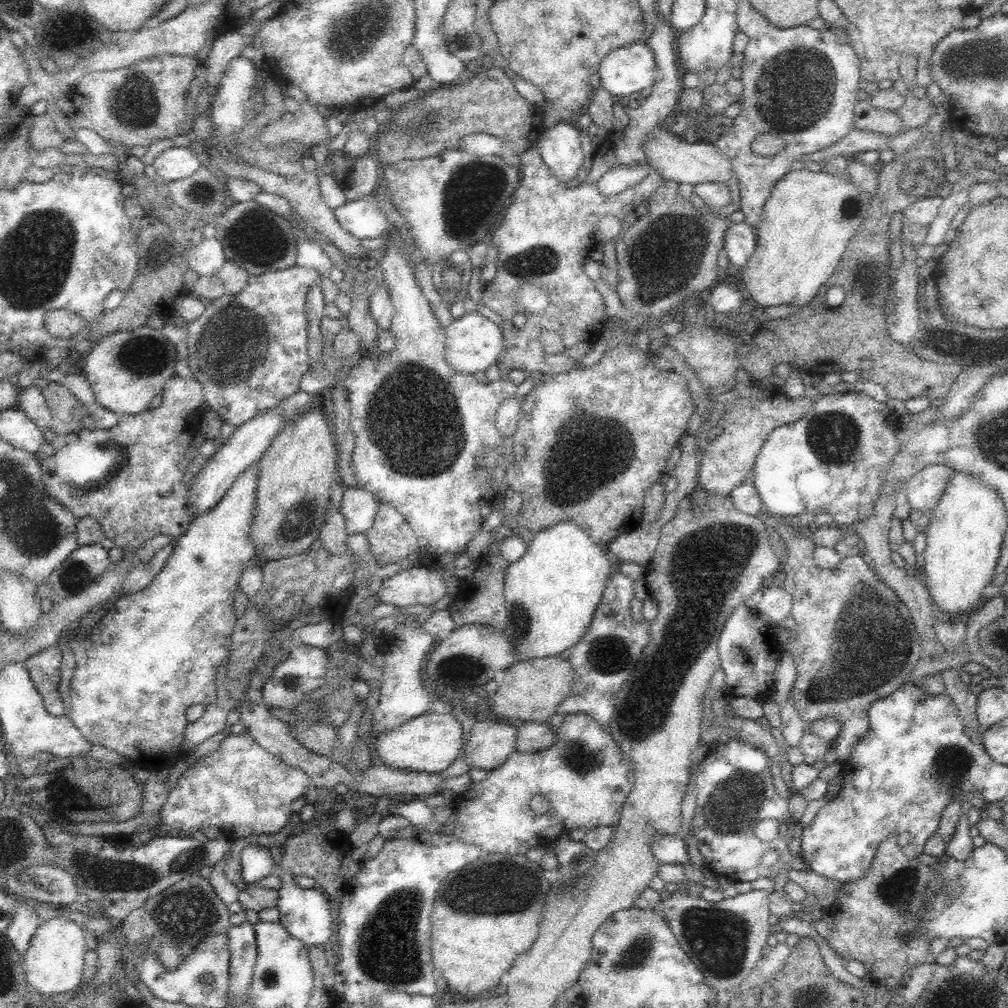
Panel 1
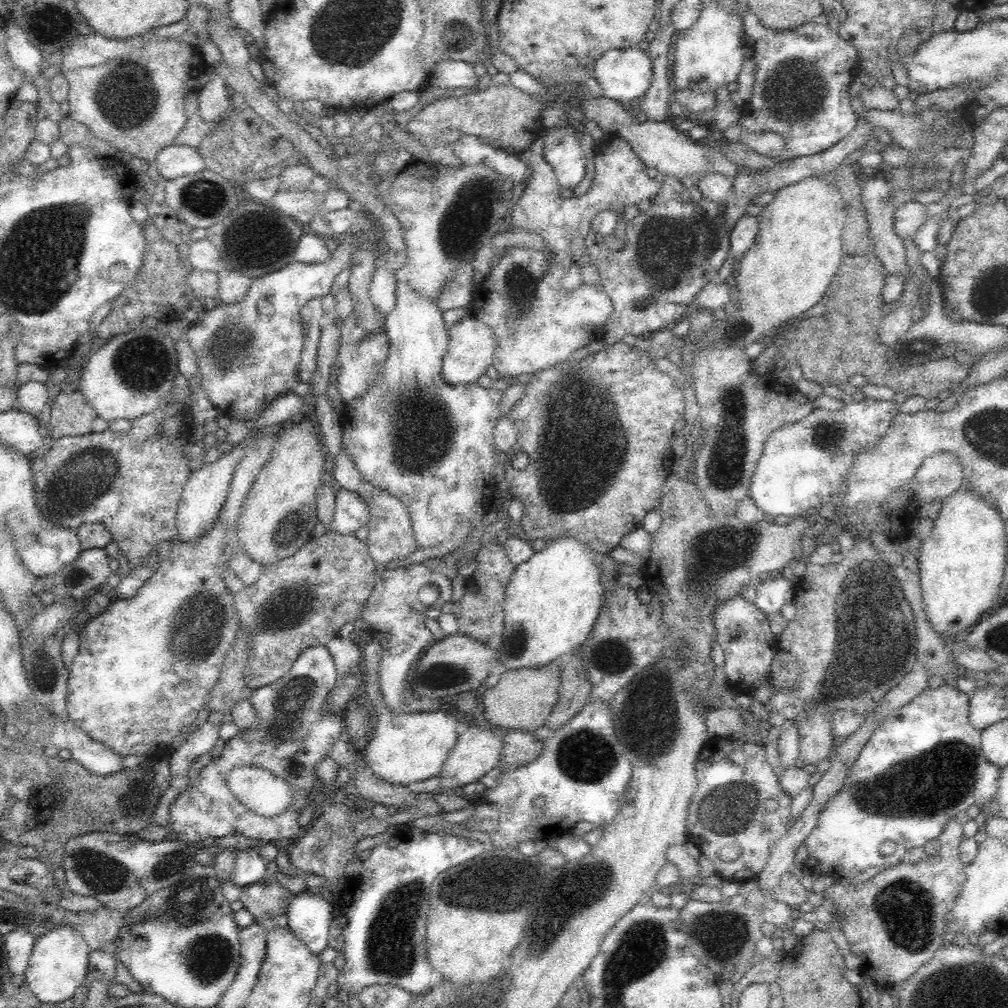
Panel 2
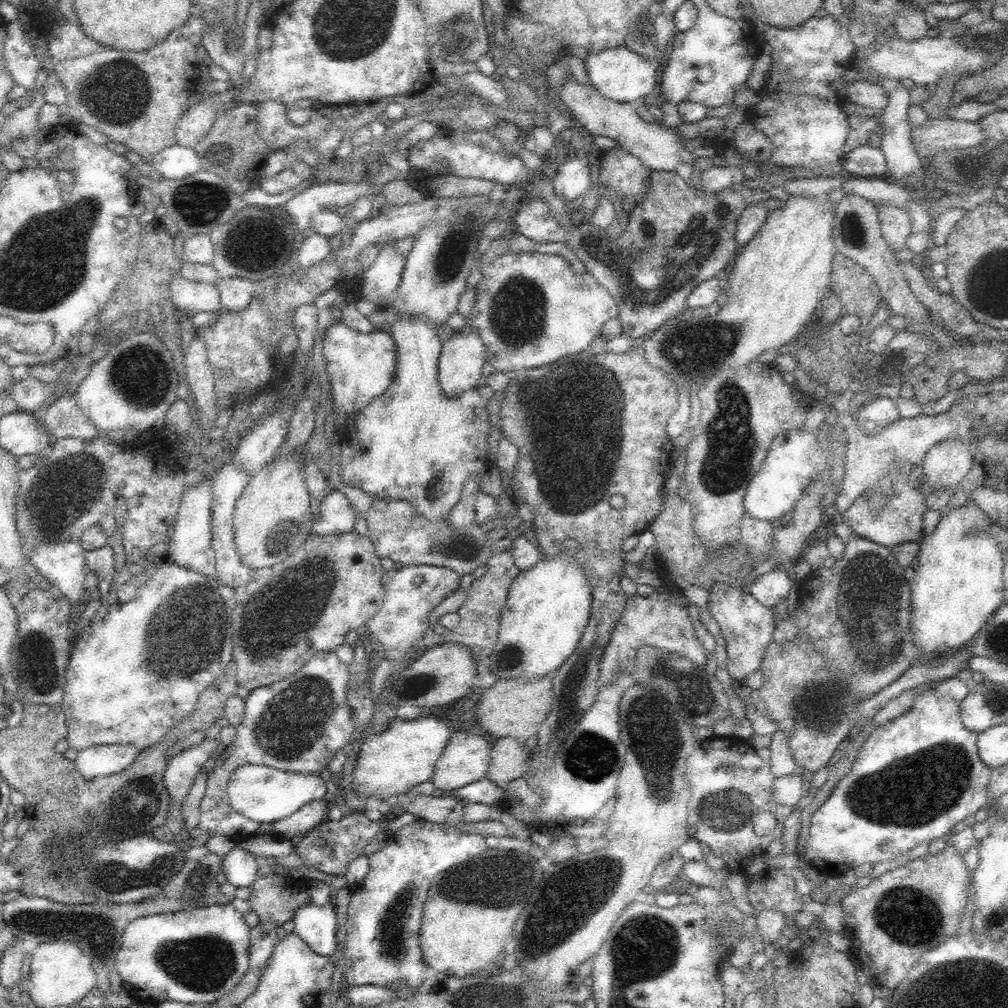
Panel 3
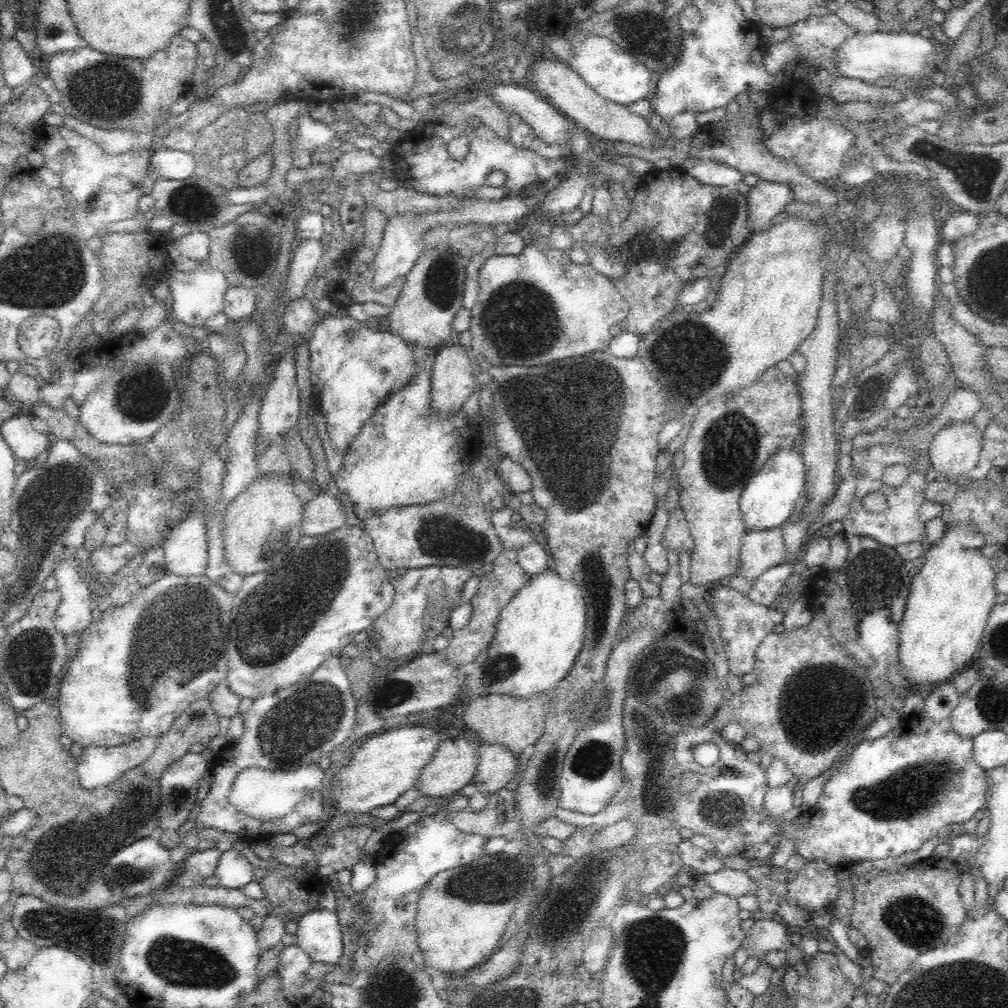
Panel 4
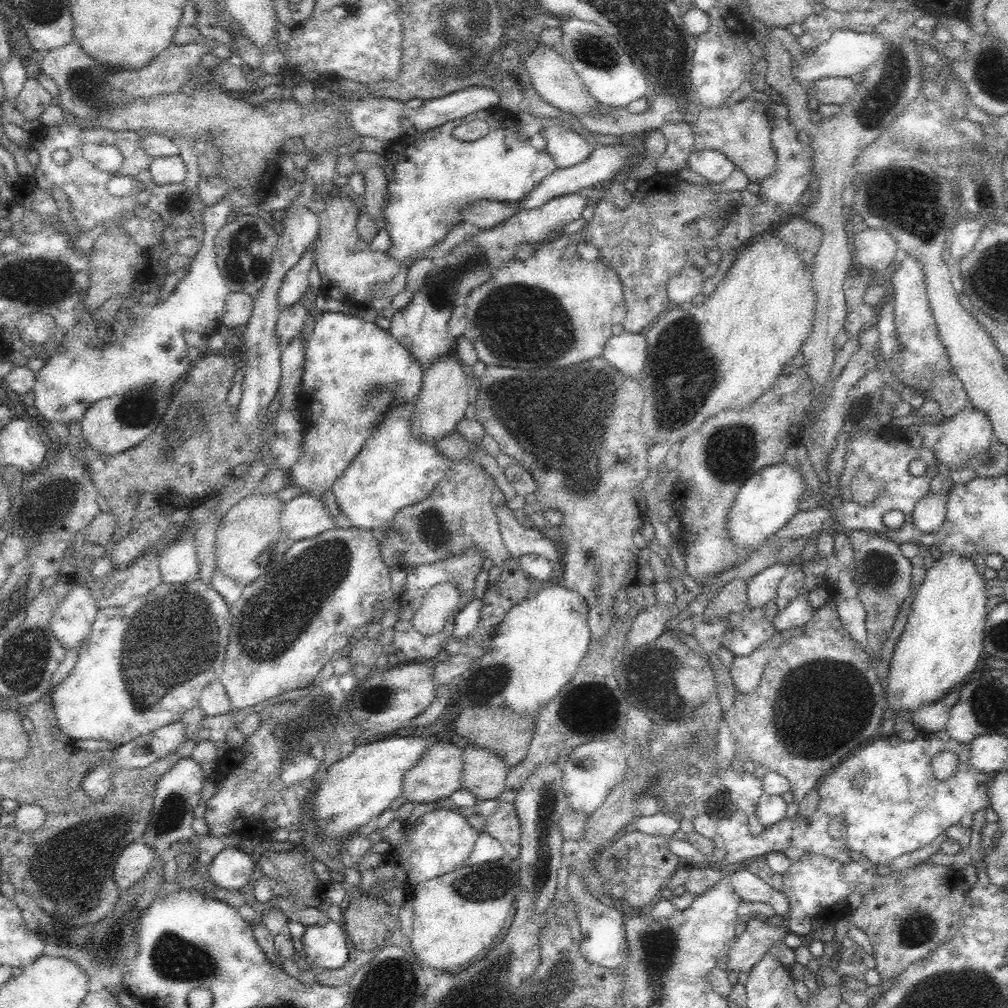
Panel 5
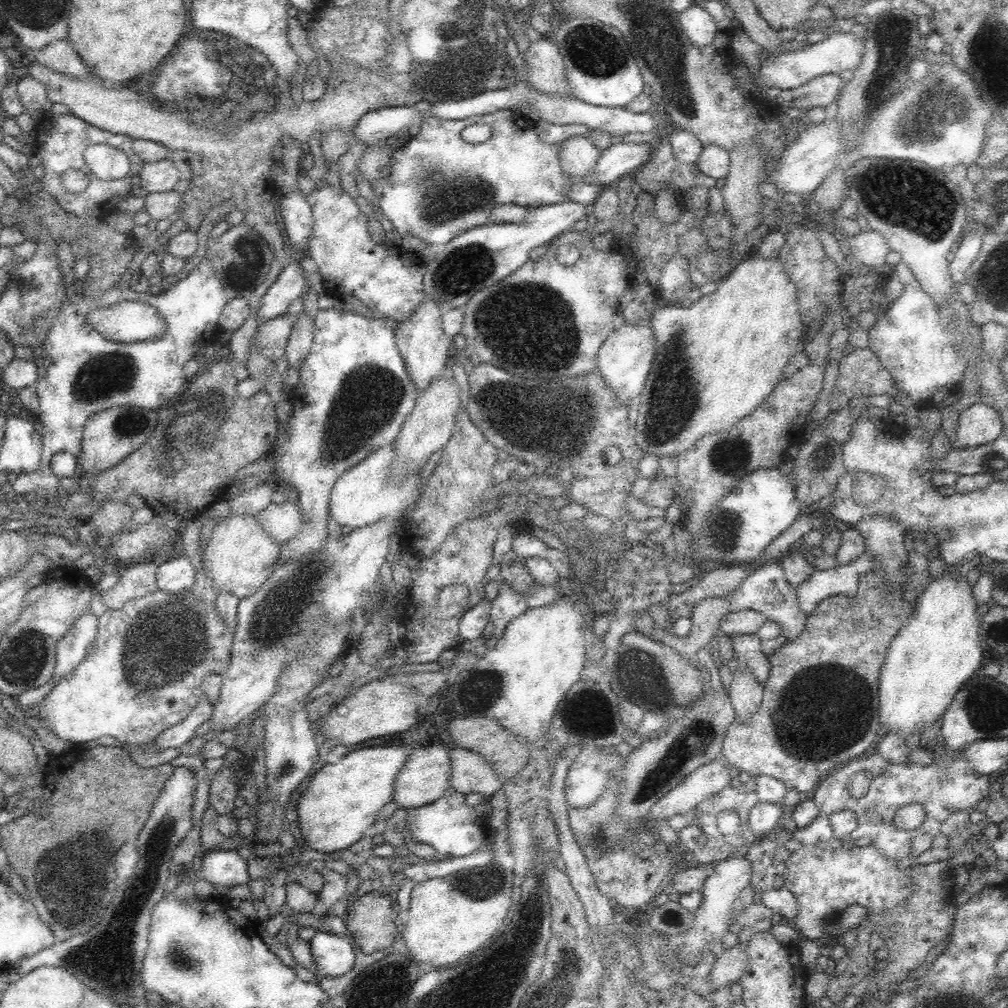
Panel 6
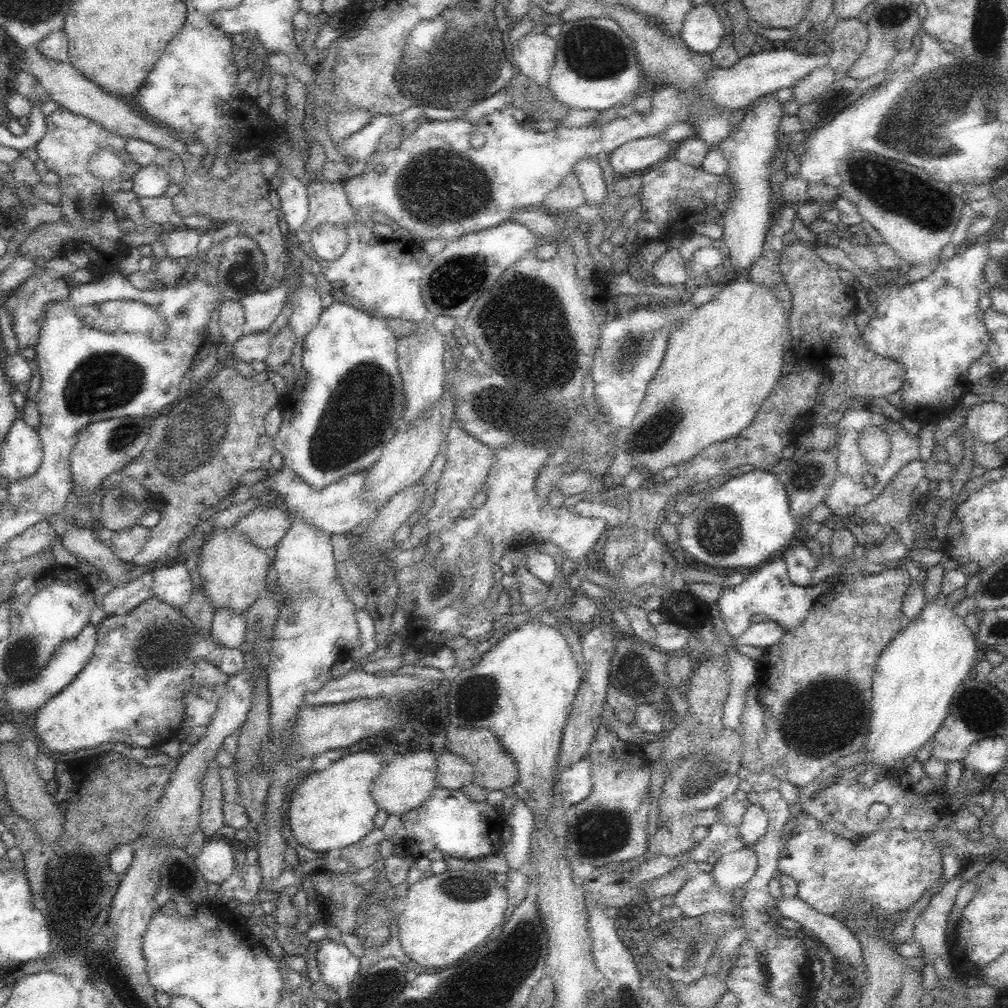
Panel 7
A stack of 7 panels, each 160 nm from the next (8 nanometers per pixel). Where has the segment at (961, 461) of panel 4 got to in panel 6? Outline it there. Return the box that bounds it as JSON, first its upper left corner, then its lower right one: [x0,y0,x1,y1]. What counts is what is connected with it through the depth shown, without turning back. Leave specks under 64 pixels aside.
[951,401,1003,449]

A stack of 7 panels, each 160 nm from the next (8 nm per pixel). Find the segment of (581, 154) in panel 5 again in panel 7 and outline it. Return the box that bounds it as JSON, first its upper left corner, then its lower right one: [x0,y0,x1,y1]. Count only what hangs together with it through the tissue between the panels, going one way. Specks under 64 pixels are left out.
[572,159,606,204]

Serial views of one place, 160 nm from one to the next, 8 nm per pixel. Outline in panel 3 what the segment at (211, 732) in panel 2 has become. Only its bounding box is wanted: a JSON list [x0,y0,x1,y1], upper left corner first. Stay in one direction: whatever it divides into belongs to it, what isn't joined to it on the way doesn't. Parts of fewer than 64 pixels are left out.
[164,740,220,804]

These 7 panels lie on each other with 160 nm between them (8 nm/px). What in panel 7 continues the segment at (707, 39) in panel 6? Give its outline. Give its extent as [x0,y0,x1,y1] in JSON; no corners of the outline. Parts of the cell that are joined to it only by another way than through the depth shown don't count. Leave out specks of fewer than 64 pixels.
[679,3,728,54]

